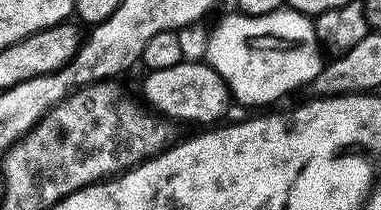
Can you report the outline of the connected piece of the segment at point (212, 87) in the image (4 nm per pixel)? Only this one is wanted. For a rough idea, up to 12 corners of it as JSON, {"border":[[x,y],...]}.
{"border":[[211,64],[147,73],[151,107],[200,126],[223,121],[234,97]]}

